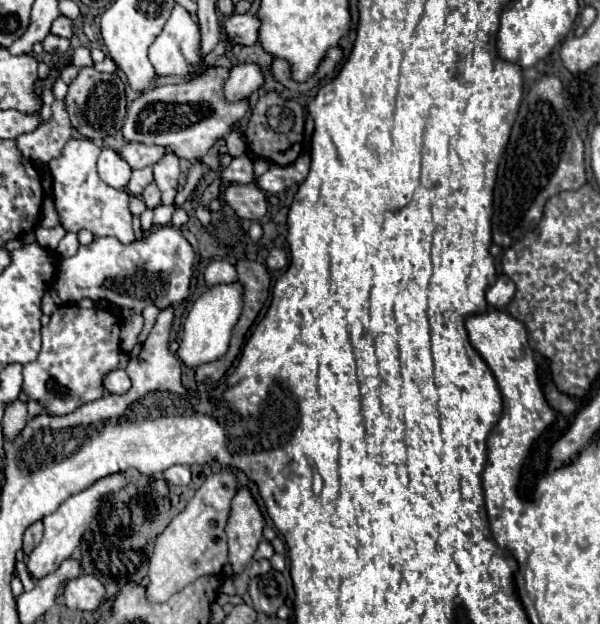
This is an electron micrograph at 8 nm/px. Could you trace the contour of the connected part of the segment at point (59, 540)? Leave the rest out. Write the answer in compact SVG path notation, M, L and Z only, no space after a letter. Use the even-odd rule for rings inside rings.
M112 473L108 477L102 477L100 481L92 483L88 489L68 497L56 513L46 515L42 519L44 523L44 539L42 543L32 551L32 555L28 557L28 571L32 577L42 579L44 575L48 575L50 571L54 571L66 557L72 555L72 551L80 545L80 539L84 535L84 531L88 529L88 525L92 523L92 517L96 517L96 509L100 509L100 501L110 495L120 491L126 485L126 473Z

